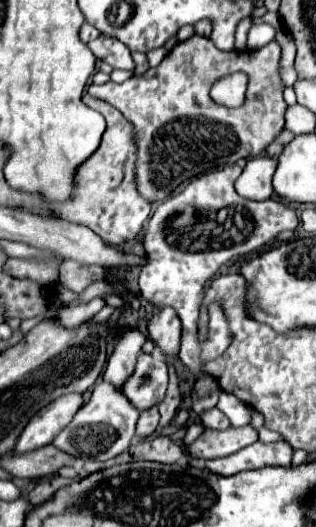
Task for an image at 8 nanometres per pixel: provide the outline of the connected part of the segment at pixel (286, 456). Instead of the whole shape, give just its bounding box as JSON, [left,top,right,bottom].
[207,441,293,475]

